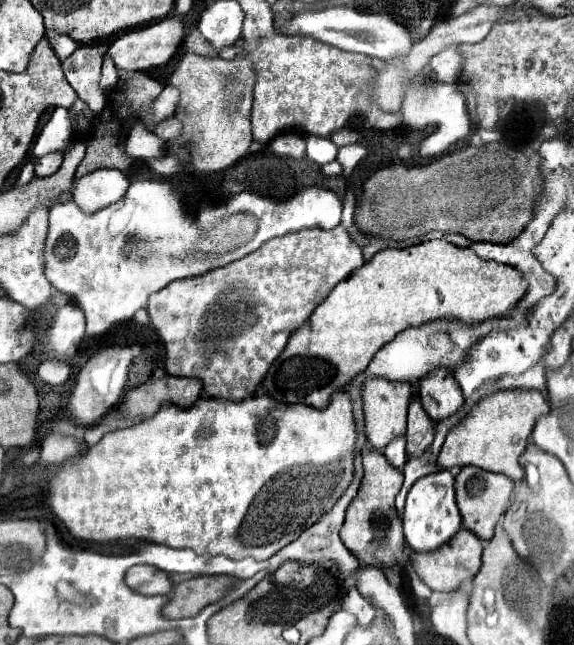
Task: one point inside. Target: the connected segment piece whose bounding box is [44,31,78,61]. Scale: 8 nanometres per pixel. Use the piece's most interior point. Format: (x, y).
(63, 47)

